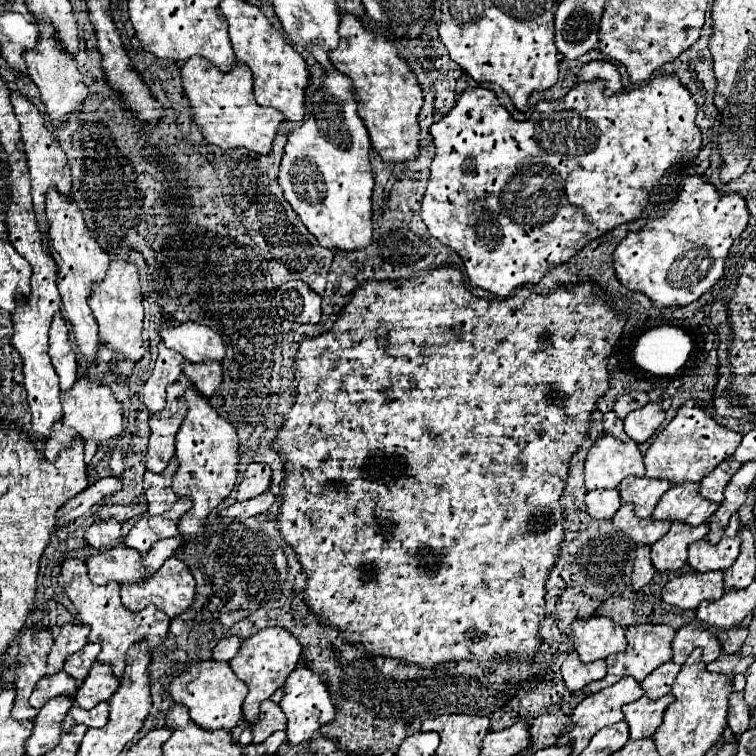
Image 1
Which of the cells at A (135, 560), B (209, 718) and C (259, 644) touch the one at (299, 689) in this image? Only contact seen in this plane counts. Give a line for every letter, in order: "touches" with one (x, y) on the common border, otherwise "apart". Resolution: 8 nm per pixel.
A: apart
B: apart
C: touches (290, 673)

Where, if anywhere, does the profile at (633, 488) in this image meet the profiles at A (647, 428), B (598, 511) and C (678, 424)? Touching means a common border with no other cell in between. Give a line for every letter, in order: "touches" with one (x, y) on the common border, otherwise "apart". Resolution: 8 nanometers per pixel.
A: apart
B: touches (619, 495)
C: touches (660, 479)

